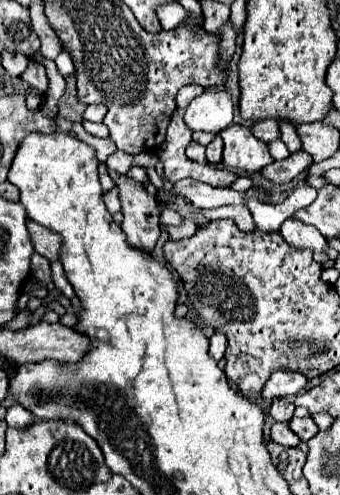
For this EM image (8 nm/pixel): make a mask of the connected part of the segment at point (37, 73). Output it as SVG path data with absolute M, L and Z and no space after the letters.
M31 63L29 69L25 71L25 75L21 75L21 79L27 81L31 87L35 87L35 89L41 91L41 93L45 93L47 87L49 87L47 73L45 73L45 69L43 69L41 65L33 65L33 63Z

